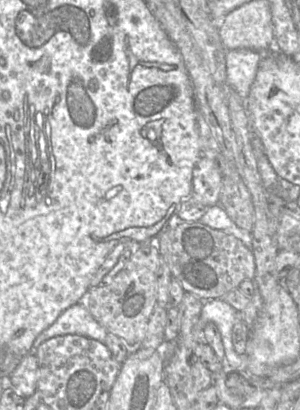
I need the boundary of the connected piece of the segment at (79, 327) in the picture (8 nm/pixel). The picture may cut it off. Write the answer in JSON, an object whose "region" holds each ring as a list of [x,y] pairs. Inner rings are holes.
{"region":[[[82,296],[80,302],[65,309],[51,325],[36,336],[30,353],[36,356],[42,343],[57,336],[80,335],[105,343],[107,334],[108,331],[89,312]]]}

